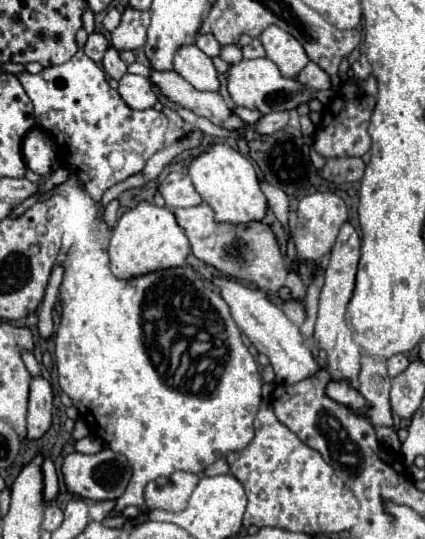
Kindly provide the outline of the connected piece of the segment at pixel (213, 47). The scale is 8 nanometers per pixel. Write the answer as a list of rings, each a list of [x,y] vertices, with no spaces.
[[[199,35],[197,37],[197,43],[195,43],[205,55],[209,55],[209,57],[217,57],[219,53],[221,53],[221,45],[219,45],[219,41],[213,37],[213,35]]]

